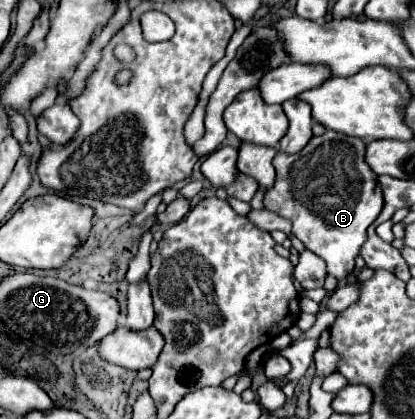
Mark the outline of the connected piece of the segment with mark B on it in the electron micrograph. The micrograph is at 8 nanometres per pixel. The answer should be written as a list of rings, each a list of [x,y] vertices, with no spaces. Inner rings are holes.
[[[326,131],[320,137],[312,137],[308,145],[296,155],[278,153],[274,157],[276,183],[264,195],[264,207],[280,217],[290,219],[292,233],[304,243],[306,249],[314,251],[326,261],[328,273],[338,281],[346,279],[354,271],[354,261],[368,239],[368,227],[376,221],[376,217],[382,211],[382,191],[376,181],[376,175],[364,161],[364,147],[364,141],[358,137]]]

